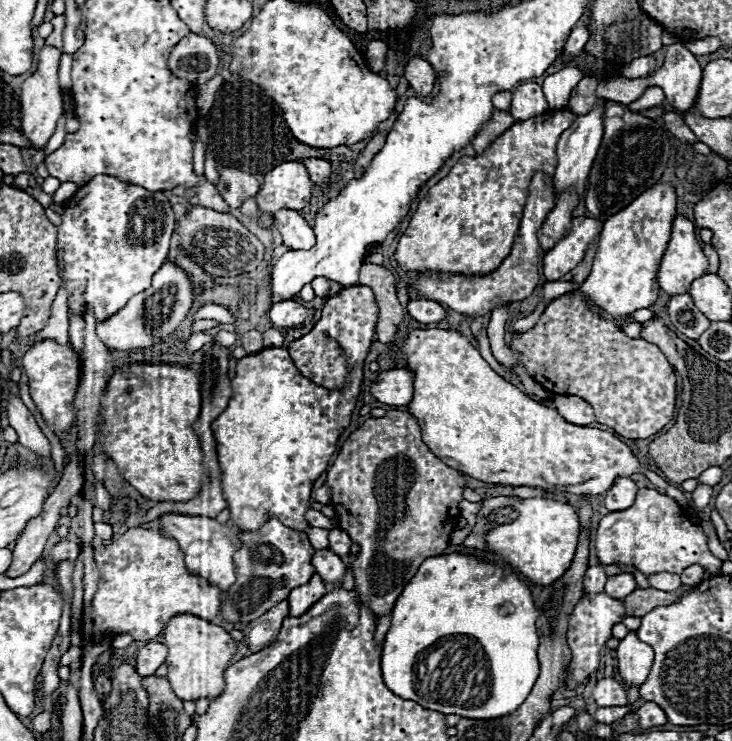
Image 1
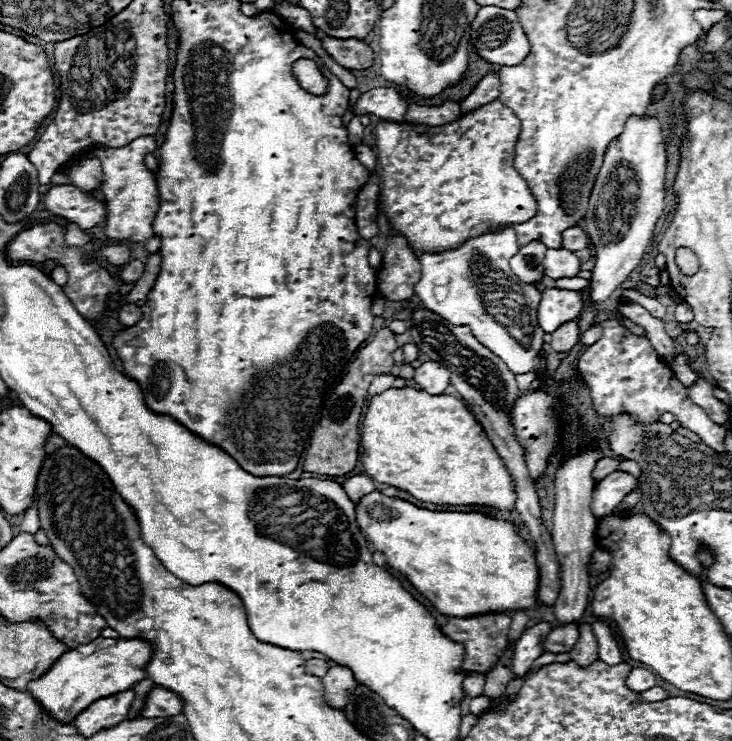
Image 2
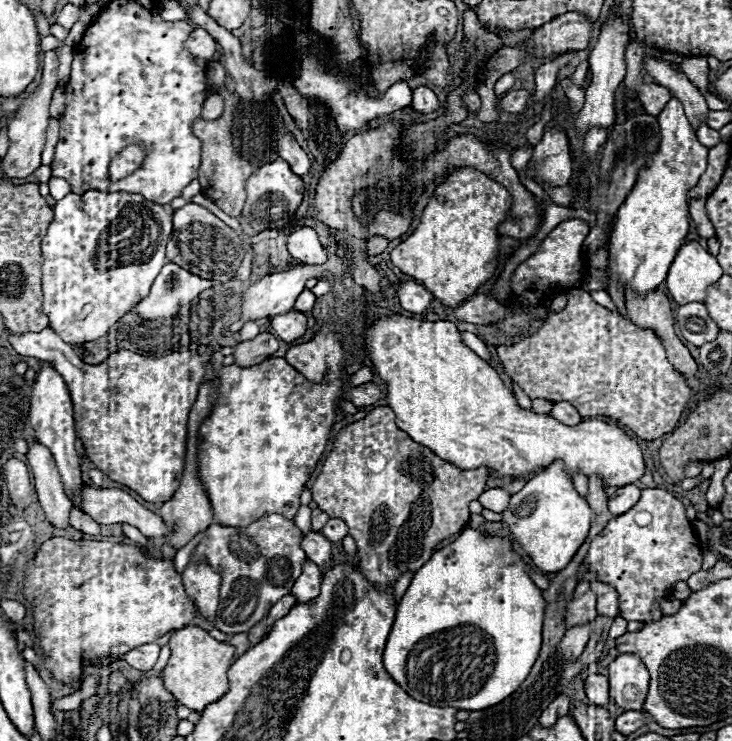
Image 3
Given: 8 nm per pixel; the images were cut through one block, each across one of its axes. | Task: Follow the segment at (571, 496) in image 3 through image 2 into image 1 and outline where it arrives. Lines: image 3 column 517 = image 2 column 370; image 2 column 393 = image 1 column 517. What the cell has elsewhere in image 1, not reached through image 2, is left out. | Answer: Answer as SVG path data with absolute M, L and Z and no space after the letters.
M498 496L486 500L482 510L478 512L478 520L472 532L486 534L486 540L496 558L502 558L518 568L534 584L548 586L556 578L560 578L560 574L564 574L564 570L568 570L568 566L572 564L580 532L580 520L570 502L542 496Z

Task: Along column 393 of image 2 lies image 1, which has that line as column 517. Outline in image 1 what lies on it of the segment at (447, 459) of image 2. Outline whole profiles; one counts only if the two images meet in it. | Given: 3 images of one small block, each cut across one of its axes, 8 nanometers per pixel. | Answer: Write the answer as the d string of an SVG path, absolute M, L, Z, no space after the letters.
M412 330L402 344L402 360L404 368L408 368L414 374L414 398L406 408L418 420L418 426L422 430L422 442L430 448L434 456L438 456L450 468L456 468L462 474L468 474L488 484L532 486L548 492L592 496L608 492L616 478L632 476L638 472L644 474L650 482L654 482L666 495L675 499L680 506L690 507L683 491L662 480L654 472L646 470L632 454L632 450L614 434L592 426L570 424L554 408L538 404L536 400L528 398L522 390L506 382L486 364L480 352L458 330Z

